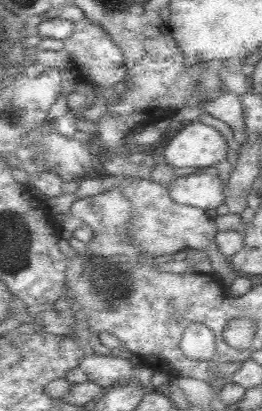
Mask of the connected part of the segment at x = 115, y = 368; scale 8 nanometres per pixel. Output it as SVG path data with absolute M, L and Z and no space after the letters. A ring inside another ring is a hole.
M112 354L104 355L85 355L80 361L80 368L86 372L88 380L105 388L110 388L124 381L131 381L134 366L129 359L115 357Z

